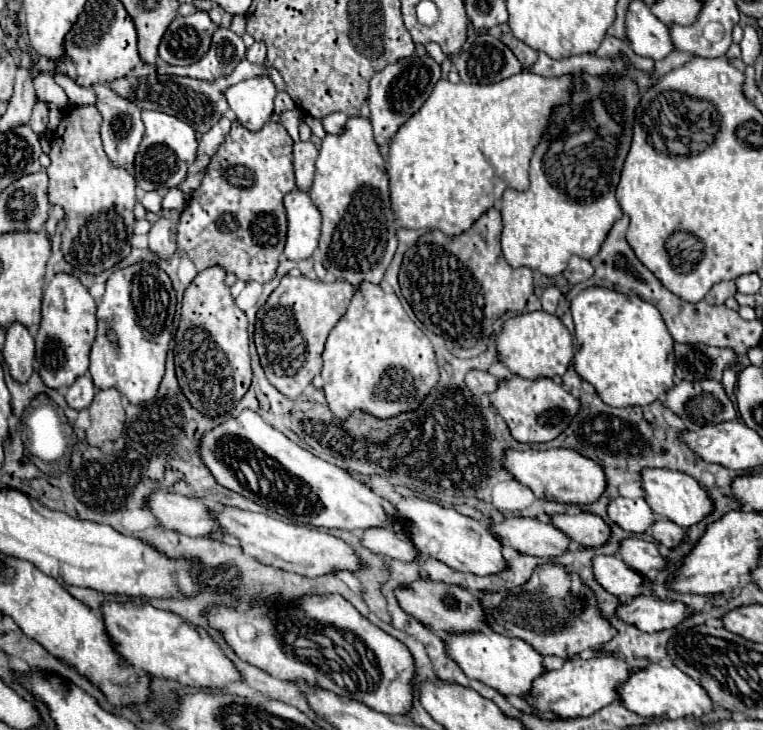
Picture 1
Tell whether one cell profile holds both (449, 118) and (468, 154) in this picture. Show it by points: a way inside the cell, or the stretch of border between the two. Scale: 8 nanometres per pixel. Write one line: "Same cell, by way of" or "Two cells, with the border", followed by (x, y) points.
Same cell, by way of (459, 147)

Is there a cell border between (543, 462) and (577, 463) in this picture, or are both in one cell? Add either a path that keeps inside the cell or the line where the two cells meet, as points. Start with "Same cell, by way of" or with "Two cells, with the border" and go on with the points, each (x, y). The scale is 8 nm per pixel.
Same cell, by way of (560, 460)

